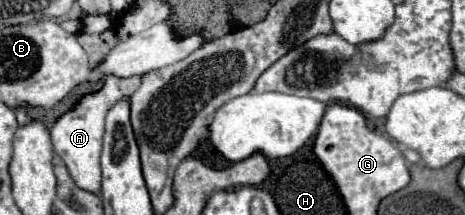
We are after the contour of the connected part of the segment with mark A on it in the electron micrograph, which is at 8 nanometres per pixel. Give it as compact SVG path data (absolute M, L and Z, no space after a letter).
M134 76L134 78L104 78L102 80L102 88L98 92L92 94L84 94L76 106L72 110L68 110L66 114L62 114L54 126L50 128L50 136L52 136L52 144L54 144L54 152L66 162L70 176L74 178L74 182L88 190L98 194L100 192L100 150L102 150L102 134L104 134L104 116L106 112L122 98L122 96L130 96L134 94L134 90L140 86L142 76Z

